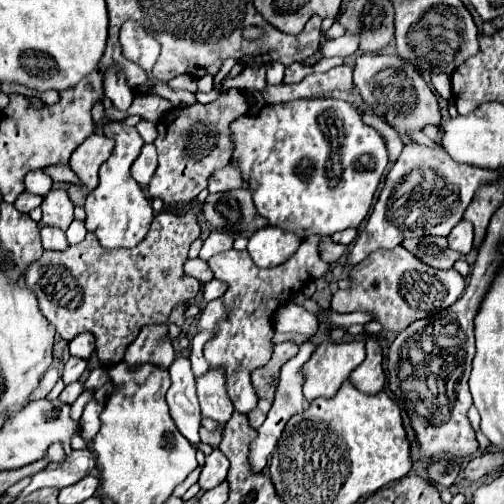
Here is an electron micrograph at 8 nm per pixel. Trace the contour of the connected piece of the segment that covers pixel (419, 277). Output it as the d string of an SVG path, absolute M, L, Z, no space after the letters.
M402 245L390 251L378 249L370 253L362 263L354 265L350 277L352 287L334 293L332 309L338 313L366 311L384 327L384 331L392 333L400 333L412 321L450 307L466 287L466 279L456 269L432 269Z

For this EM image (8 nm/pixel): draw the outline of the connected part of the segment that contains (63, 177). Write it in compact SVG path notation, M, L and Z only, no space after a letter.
M56 165L56 167L46 167L44 173L48 173L48 177L52 181L68 181L68 183L80 183L78 177L72 173L72 169L68 165Z

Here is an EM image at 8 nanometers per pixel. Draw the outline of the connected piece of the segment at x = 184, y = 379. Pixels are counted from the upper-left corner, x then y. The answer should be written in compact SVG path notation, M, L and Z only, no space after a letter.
M176 357L170 365L170 379L172 385L168 389L166 401L170 407L170 417L174 419L180 433L192 443L200 443L198 427L200 427L200 407L196 399L196 387L194 387L194 375L190 369L188 357Z

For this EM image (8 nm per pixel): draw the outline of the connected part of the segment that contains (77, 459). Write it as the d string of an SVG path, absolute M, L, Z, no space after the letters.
M88 449L72 451L60 465L54 465L50 469L44 469L44 471L36 473L32 477L30 485L20 491L20 497L26 497L32 491L42 489L42 487L64 489L64 487L68 487L68 485L84 479L92 471L94 465L96 465L96 459L94 459L92 451L88 451Z

